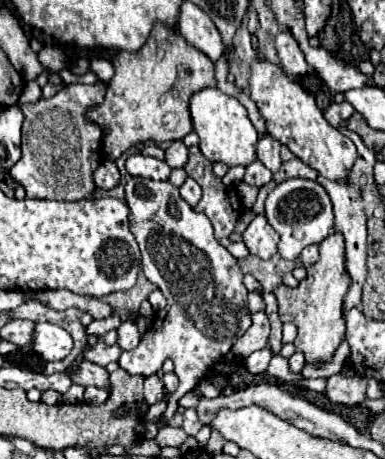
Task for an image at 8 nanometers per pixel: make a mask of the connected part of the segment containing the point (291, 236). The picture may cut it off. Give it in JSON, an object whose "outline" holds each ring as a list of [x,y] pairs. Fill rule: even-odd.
{"outline":[[[290,178],[280,182],[266,198],[266,218],[280,234],[278,252],[286,260],[296,260],[308,244],[320,244],[334,228],[334,214],[328,192],[318,182],[306,178]]]}

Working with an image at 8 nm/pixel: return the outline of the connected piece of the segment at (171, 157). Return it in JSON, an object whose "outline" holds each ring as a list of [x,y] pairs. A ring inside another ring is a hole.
{"outline":[[[174,140],[168,148],[166,148],[166,162],[172,166],[172,168],[182,168],[188,160],[188,150],[184,146],[182,140]]]}

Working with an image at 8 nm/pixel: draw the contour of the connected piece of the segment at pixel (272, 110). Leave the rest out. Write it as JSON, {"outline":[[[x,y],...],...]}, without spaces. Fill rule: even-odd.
{"outline":[[[256,58],[252,62],[248,90],[252,90],[252,100],[258,106],[270,136],[280,140],[280,144],[286,144],[294,156],[318,170],[328,180],[346,178],[346,172],[350,170],[350,156],[356,156],[356,146],[350,138],[342,136],[324,120],[312,94],[308,94],[298,82],[290,80],[280,66],[264,58]]]}

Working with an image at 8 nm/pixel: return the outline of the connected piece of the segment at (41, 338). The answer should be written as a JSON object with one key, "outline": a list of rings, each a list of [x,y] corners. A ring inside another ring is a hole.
{"outline":[[[36,322],[32,334],[32,348],[44,360],[64,360],[72,350],[72,336],[50,322]]]}

